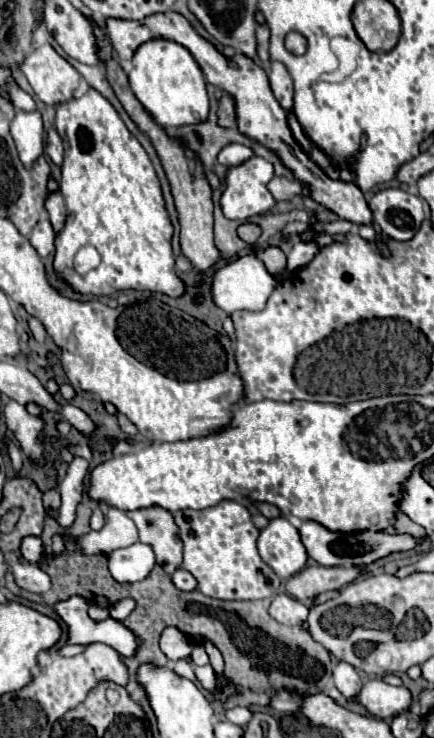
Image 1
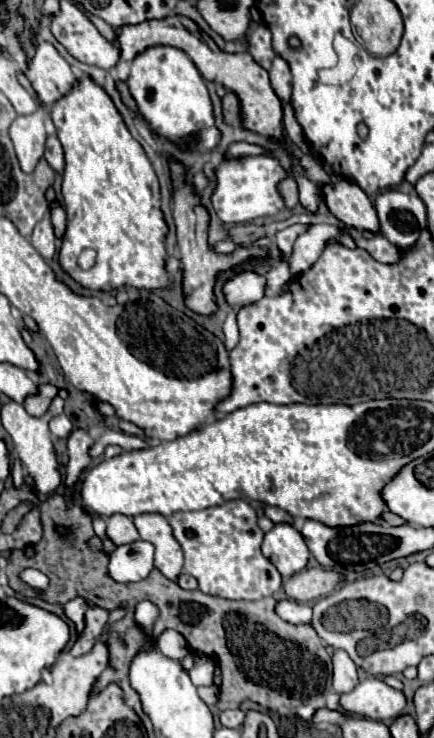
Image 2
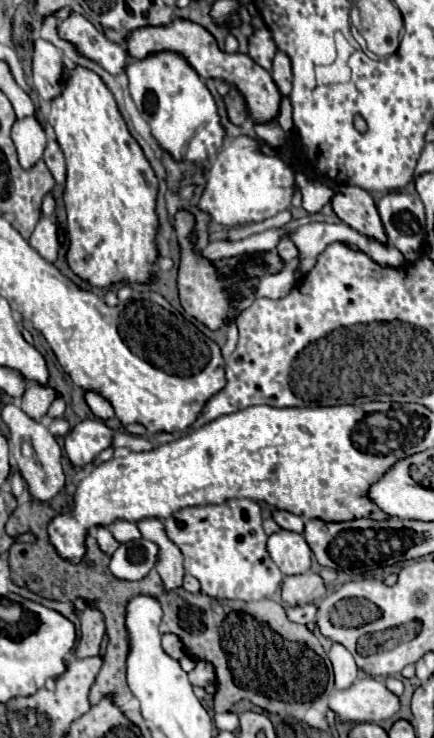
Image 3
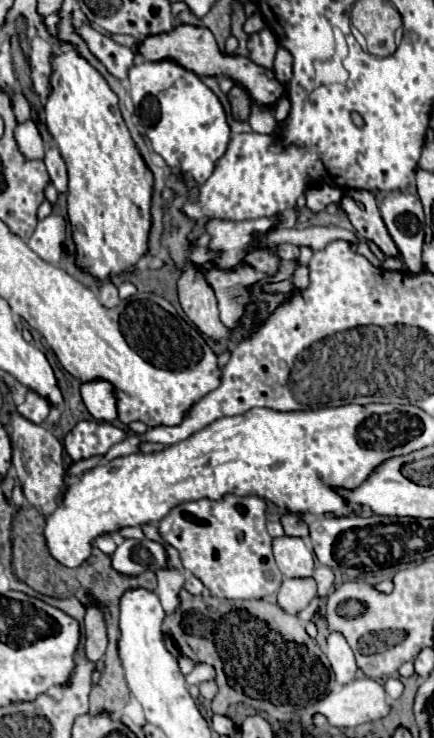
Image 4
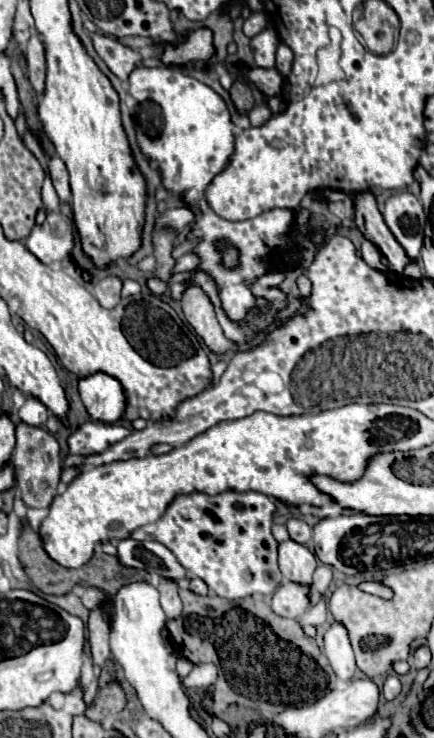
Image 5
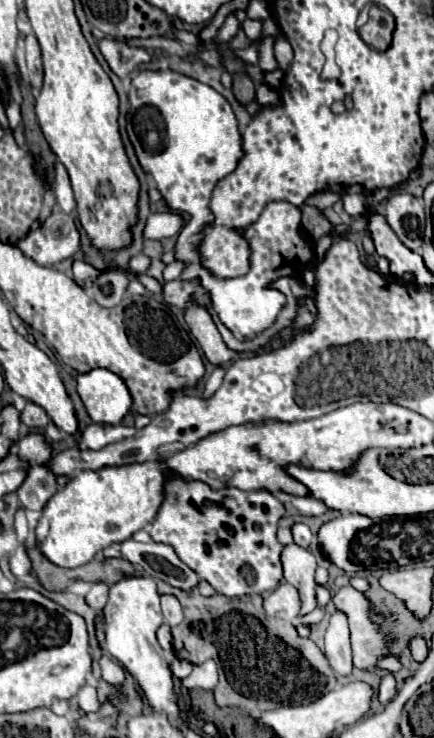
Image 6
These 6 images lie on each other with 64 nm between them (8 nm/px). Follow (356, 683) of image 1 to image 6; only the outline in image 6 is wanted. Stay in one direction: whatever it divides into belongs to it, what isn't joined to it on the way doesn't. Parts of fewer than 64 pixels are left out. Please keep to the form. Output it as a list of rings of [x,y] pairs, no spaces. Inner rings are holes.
[[[342,612],[332,614],[330,626],[324,634],[324,646],[324,654],[336,674],[348,676],[352,672],[352,648],[348,636],[348,622]]]

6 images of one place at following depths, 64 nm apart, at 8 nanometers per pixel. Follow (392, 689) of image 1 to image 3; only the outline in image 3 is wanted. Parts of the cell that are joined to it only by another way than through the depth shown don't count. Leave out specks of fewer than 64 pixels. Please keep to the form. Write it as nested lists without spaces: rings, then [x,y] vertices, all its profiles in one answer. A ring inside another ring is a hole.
[[[364,678],[356,680],[348,690],[338,690],[328,706],[342,722],[380,722],[392,718],[400,710],[400,700],[392,694],[382,680]]]

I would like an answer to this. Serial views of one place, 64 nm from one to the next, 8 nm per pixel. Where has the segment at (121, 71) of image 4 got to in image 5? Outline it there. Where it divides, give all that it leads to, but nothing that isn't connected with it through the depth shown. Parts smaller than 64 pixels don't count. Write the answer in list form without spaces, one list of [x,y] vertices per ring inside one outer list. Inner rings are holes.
[[[90,34],[94,50],[98,56],[106,62],[112,74],[116,74],[120,80],[126,80],[126,76],[140,64],[140,54],[134,52],[128,46],[122,46],[116,38],[104,36],[104,34]]]

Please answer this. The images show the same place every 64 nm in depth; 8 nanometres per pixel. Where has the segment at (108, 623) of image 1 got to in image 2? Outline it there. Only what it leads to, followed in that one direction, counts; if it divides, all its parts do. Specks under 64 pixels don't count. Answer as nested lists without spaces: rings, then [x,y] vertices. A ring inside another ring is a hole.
[[[74,598],[74,600],[66,602],[62,608],[64,608],[66,618],[74,622],[76,632],[78,632],[78,634],[82,634],[82,630],[84,630],[84,626],[86,626],[86,624],[84,624],[84,612],[86,612],[88,604],[86,604],[82,598]]]

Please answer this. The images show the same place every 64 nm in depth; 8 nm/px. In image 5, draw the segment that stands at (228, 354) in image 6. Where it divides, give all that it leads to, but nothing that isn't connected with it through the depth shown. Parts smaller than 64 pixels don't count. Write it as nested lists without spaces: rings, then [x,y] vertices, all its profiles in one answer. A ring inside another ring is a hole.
[[[188,286],[180,298],[182,302],[182,310],[184,310],[184,316],[186,320],[192,324],[192,328],[196,330],[196,334],[200,338],[204,338],[206,346],[216,352],[216,354],[222,354],[226,350],[236,350],[238,346],[234,342],[230,342],[218,320],[216,320],[216,312],[214,312],[214,306],[208,298],[208,294],[200,288],[200,286]]]

